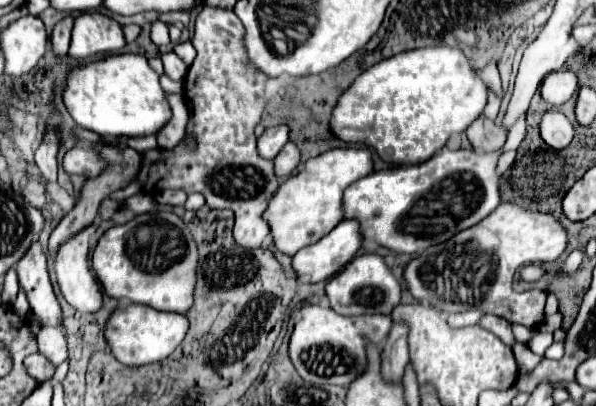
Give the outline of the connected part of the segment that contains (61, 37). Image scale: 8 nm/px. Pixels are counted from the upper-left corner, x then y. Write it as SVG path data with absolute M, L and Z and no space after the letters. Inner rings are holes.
M67 16L63 18L55 28L53 28L53 34L51 34L51 50L57 58L65 56L67 50L69 50L69 40L71 40L71 28L73 28L73 18Z

